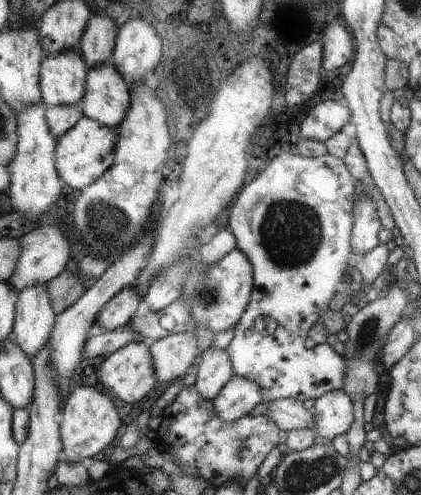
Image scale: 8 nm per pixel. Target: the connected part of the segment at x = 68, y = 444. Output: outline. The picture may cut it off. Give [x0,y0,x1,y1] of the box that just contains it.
[60,384,122,464]

